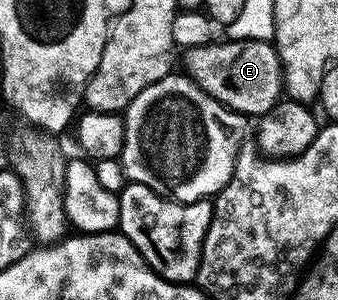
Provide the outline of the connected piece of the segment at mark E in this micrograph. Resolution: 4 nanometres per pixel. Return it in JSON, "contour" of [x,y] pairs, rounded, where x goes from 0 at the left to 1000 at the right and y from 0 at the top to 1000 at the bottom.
{"contour":[[[680,130],[636,137],[589,157],[547,160],[533,210],[541,210],[544,247],[604,310],[651,337],[689,370],[707,370],[731,390],[787,383],[837,327],[834,207],[808,140],[757,137],[754,130]]]}

